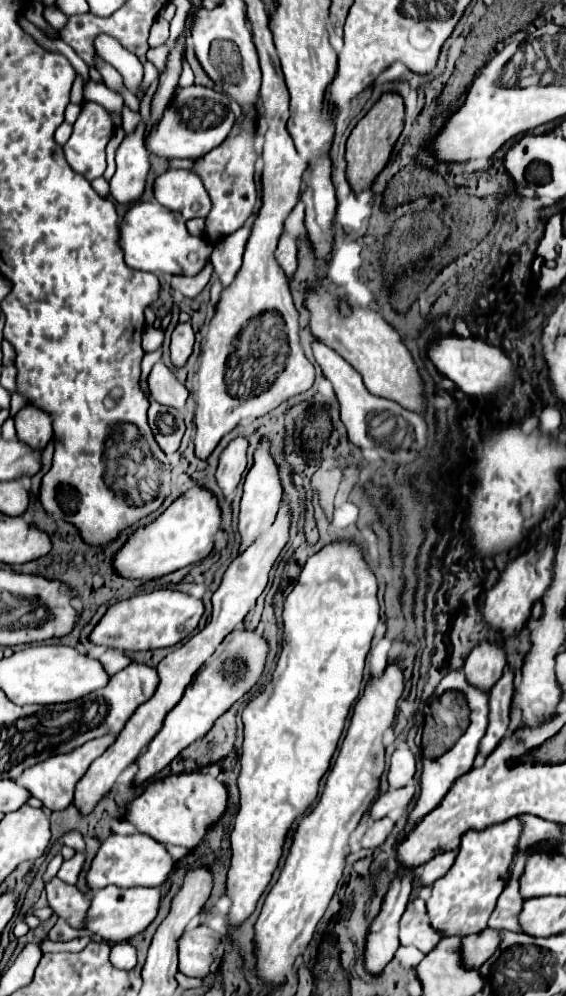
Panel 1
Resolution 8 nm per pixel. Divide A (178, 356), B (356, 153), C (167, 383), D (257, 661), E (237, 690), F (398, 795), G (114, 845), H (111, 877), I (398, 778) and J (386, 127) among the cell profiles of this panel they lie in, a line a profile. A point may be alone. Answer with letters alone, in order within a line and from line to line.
A
B J
C
D E
F
G H
I

